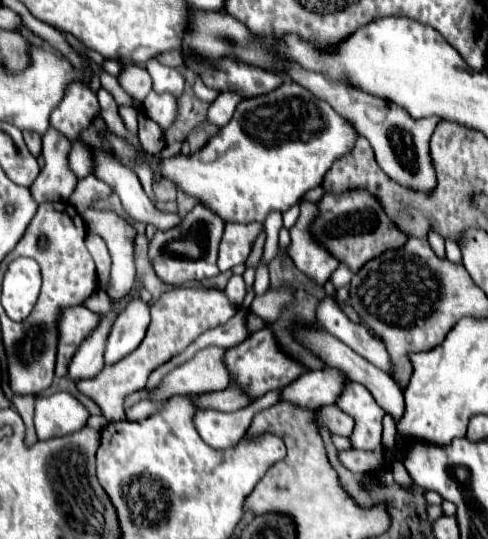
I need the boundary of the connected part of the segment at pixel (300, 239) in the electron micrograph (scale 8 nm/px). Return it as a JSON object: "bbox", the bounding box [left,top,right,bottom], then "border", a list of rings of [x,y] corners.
{"bbox":[289,201,339,287],"border":[[[307,201],[301,203],[301,217],[297,225],[291,229],[289,257],[305,277],[309,277],[315,285],[323,287],[329,281],[329,275],[337,269],[339,261],[335,261],[335,257],[331,257],[323,247],[311,241],[307,227],[315,219],[315,213],[317,213],[315,203]]]}

